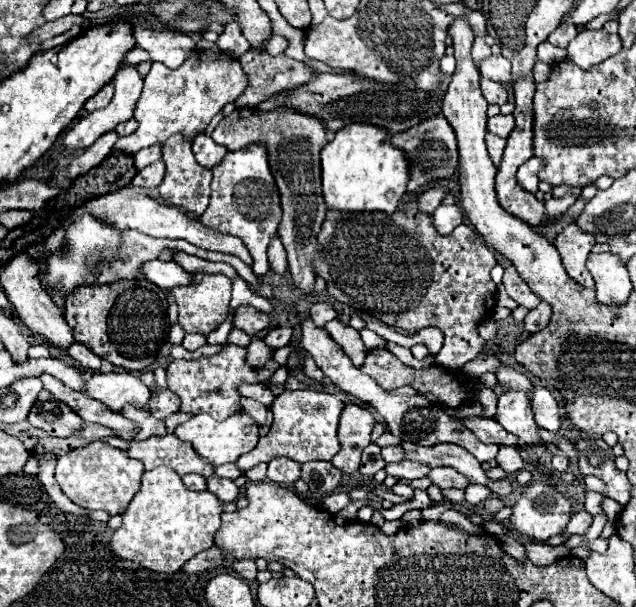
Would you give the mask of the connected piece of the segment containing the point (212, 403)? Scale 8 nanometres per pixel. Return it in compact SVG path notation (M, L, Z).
M224 345L224 351L212 357L200 357L194 361L186 359L174 359L168 369L168 387L172 393L176 393L182 401L182 413L198 415L198 413L208 413L214 419L226 419L240 409L238 401L238 383L248 381L248 383L258 383L258 371L246 365L246 349L238 345Z

